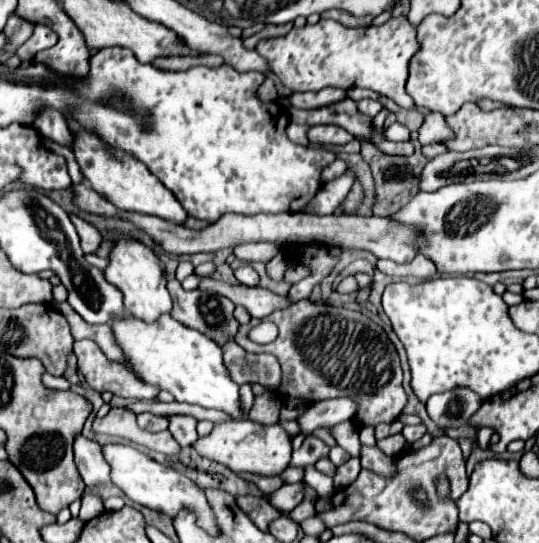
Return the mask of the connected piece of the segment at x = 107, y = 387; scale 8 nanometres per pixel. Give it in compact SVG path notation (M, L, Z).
M74 341L74 353L78 357L78 369L84 375L84 381L98 393L112 391L118 397L134 397L140 401L156 399L160 393L158 385L148 385L130 373L122 363L110 361L96 341Z

